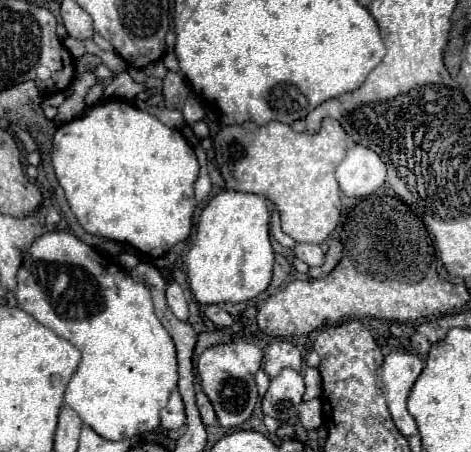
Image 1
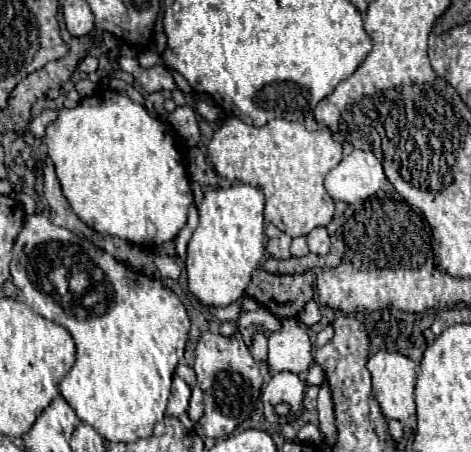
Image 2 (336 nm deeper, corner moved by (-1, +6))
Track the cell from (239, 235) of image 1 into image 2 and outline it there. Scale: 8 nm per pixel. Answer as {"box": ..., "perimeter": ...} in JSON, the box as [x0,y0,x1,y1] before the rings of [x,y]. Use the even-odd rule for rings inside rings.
{"box":[188,184,264,306],"perimeter":[[[248,184],[216,188],[204,194],[198,208],[200,222],[188,242],[188,290],[204,306],[228,306],[242,298],[252,272],[264,256],[264,194]]]}

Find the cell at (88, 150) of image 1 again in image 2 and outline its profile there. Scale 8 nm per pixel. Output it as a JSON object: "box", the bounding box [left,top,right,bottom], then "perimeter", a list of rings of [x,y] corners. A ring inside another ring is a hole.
{"box":[48,90,192,248],"perimeter":[[[102,90],[100,96],[84,98],[76,108],[58,110],[58,118],[48,124],[48,156],[56,166],[62,192],[74,214],[100,234],[118,236],[136,246],[154,248],[176,238],[186,224],[192,202],[190,180],[177,142],[166,126],[152,118],[142,104],[132,102],[114,90]]]}

